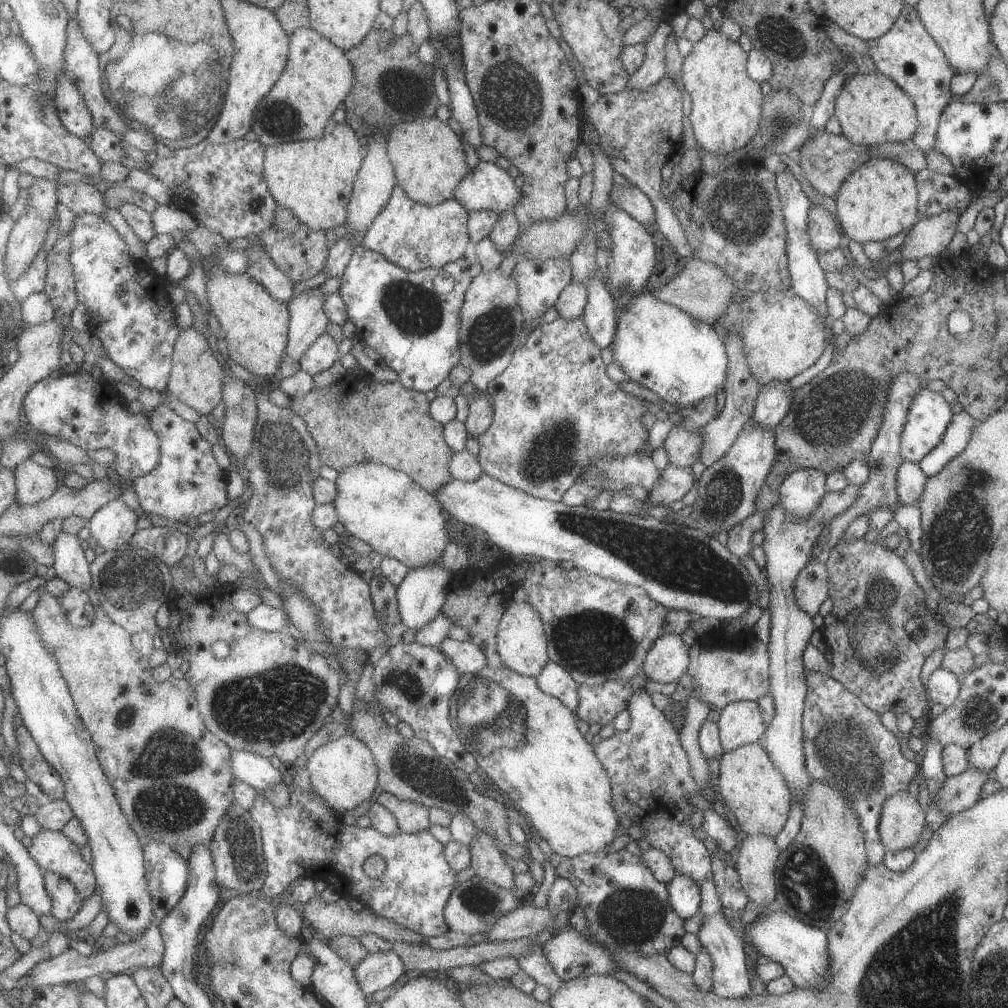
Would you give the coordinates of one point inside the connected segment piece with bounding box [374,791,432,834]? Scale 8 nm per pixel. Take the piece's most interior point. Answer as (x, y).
(413, 817)

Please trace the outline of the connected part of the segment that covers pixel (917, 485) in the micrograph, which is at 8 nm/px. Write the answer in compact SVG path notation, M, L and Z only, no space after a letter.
M901 461L896 468L896 495L901 504L913 504L919 500L926 476L917 463Z

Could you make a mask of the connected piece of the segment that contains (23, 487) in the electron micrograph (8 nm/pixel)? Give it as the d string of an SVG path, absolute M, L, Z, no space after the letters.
M29 457L14 469L17 481L17 500L23 505L36 505L51 498L60 487L55 469L37 464Z

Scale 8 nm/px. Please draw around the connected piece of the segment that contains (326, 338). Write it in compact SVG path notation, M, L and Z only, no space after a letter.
M327 332L303 355L302 370L315 376L331 368L340 358L339 343Z

